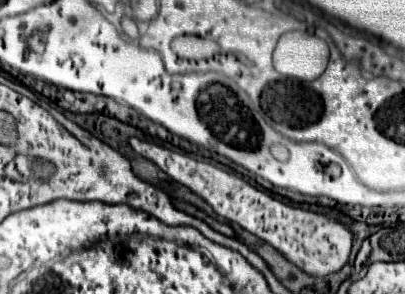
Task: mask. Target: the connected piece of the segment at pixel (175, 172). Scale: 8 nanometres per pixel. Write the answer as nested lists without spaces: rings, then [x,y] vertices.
[[[131,137],[129,144],[137,154],[155,162],[175,182],[187,186],[191,192],[201,196],[215,210],[215,214],[223,216],[233,224],[239,224],[243,230],[255,234],[259,240],[273,246],[285,260],[293,262],[301,272],[325,278],[333,272],[339,272],[349,262],[353,234],[343,224],[323,214],[283,204],[281,200],[275,200],[271,193],[251,186],[244,178],[220,165],[198,160],[187,153],[138,137]]]

